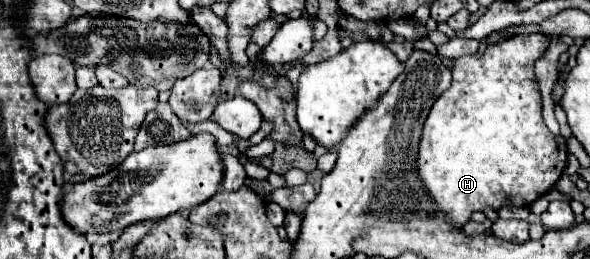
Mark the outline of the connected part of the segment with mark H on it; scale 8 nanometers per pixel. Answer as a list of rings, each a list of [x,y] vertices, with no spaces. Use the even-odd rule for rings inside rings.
[[[522,33],[488,45],[482,57],[466,55],[454,61],[452,85],[436,99],[424,123],[418,151],[420,179],[450,221],[464,225],[474,211],[484,211],[486,205],[494,209],[504,205],[532,205],[560,179],[566,167],[568,147],[564,137],[552,135],[542,121],[542,95],[534,75],[534,63],[544,55],[548,43],[550,39],[542,33]]]

